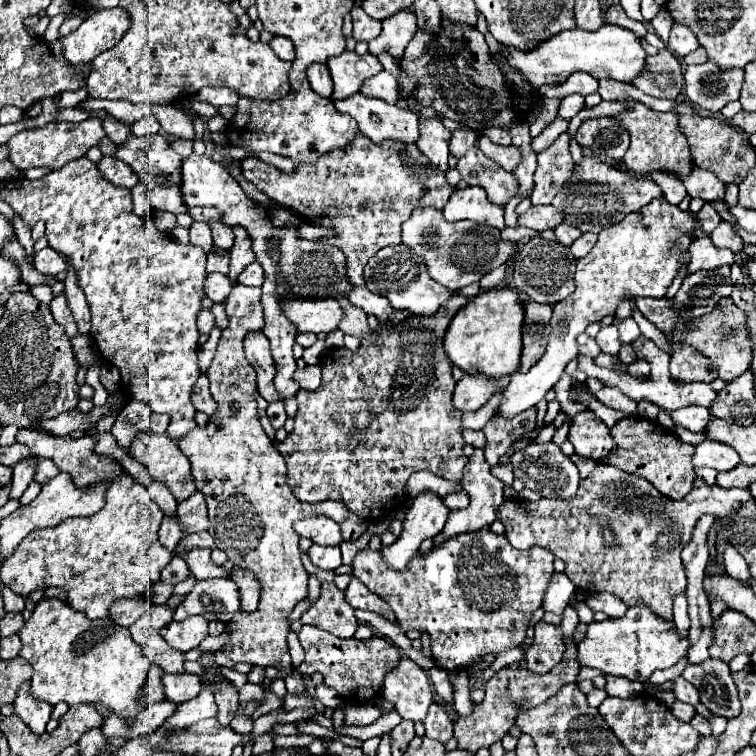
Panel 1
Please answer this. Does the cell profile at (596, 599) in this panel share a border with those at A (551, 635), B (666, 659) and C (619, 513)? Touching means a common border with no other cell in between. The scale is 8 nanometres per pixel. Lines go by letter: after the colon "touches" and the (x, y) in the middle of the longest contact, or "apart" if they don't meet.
A: apart
B: touches (619, 617)
C: touches (611, 593)

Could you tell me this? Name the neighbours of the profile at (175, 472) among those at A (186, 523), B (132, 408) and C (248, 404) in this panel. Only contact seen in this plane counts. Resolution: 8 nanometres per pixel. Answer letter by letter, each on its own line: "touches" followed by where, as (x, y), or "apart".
A: touches (188, 497)
B: touches (135, 435)
C: touches (189, 464)

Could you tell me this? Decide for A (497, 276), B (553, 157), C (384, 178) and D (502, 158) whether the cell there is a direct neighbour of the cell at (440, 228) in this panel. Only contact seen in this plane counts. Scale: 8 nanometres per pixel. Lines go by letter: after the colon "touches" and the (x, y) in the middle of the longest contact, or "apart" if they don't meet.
A: touches (490, 271)
B: apart
C: touches (410, 215)
D: apart

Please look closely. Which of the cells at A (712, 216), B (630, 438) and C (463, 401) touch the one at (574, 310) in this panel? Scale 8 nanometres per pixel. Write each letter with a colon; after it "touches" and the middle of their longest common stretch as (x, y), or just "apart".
A: touches (697, 221)
B: apart
C: touches (508, 383)

